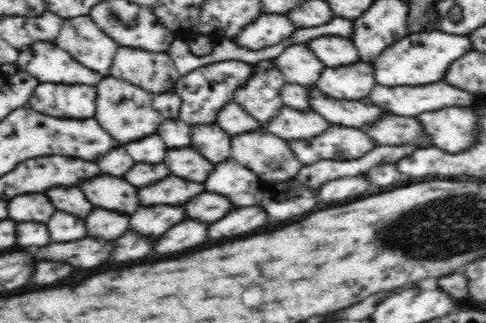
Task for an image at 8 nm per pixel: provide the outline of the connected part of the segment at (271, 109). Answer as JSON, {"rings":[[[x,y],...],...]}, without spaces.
{"rings":[[[258,61],[253,68],[254,76],[235,90],[233,100],[258,122],[265,123],[283,107],[280,91],[285,77],[273,61]]]}

